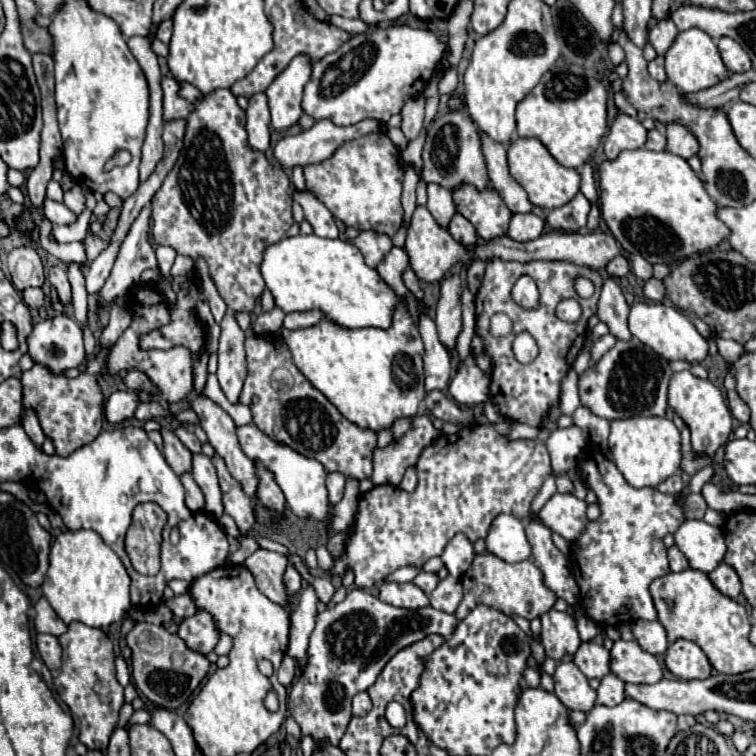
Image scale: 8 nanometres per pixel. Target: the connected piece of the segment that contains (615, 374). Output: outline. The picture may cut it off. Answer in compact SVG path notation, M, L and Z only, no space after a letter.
M636 338L628 342L618 340L594 366L578 374L578 394L584 408L606 420L630 416L664 416L668 406L664 394L668 390L670 376L670 364L652 348L644 346Z

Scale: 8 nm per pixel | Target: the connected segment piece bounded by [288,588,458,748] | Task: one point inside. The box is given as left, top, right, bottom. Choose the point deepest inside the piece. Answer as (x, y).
(351, 643)

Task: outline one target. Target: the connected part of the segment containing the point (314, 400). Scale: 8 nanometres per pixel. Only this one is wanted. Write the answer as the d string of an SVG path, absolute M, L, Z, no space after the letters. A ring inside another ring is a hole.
M278 336L246 338L248 378L240 402L252 410L254 424L278 444L294 448L298 454L318 460L326 472L342 472L358 480L372 476L372 454L376 450L376 432L362 430L348 422L328 398L318 392L296 368L292 354Z

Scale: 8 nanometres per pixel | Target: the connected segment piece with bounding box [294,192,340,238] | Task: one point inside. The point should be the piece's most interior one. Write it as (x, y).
(316, 213)

